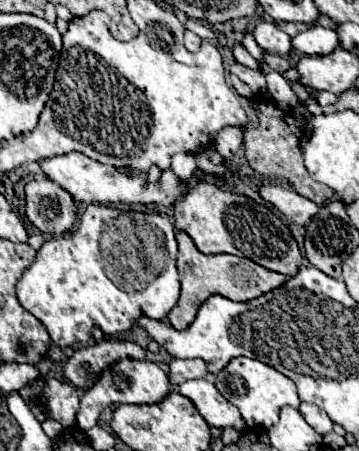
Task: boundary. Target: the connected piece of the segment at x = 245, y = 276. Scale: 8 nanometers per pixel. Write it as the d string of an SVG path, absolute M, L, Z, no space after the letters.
M179 230L175 236L177 236L177 244L179 244L177 268L179 268L179 276L181 276L181 298L179 298L177 306L169 312L167 318L177 330L187 328L195 320L199 306L211 294L221 294L221 296L227 296L229 300L235 300L235 302L247 302L247 300L259 298L261 294L265 294L269 290L279 288L281 284L285 284L289 280L283 274L265 270L263 266L251 262L249 258L239 258L239 256L231 256L231 254L207 256L207 254L197 250L197 246L193 244L193 240L189 238L187 232Z

